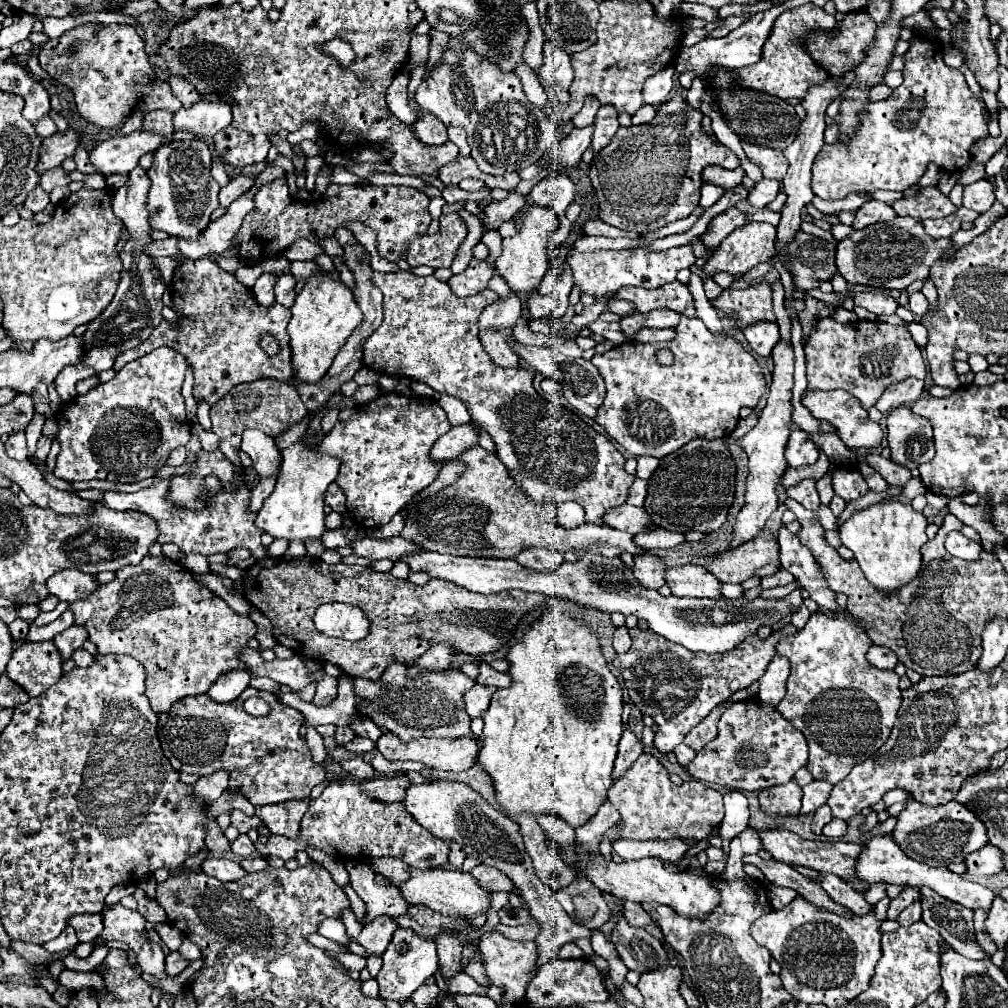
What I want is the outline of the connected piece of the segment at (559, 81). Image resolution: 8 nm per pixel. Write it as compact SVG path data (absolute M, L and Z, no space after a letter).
M552 40L544 42L544 64L538 70L538 80L548 98L568 102L568 86L572 78L574 74L570 66L570 54Z

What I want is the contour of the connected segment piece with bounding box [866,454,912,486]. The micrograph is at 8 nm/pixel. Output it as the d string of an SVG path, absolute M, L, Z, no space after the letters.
M866 454L866 462L888 482L888 484L896 484L896 486L904 486L912 474L908 468L894 464L890 458L882 458L880 454Z

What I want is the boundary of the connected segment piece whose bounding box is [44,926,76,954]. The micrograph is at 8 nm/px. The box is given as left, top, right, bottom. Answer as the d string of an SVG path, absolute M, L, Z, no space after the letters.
M66 926L66 930L62 930L62 934L58 938L54 938L54 940L50 940L50 942L44 944L44 950L50 952L50 954L56 954L56 952L72 948L74 944L76 944L76 934L74 934L74 930L70 930Z

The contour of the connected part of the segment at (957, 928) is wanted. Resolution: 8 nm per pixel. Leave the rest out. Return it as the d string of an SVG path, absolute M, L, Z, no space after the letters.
M922 888L920 892L922 892L922 920L930 928L934 928L952 950L970 960L990 958L976 942L972 910L934 894L934 890L930 888Z

